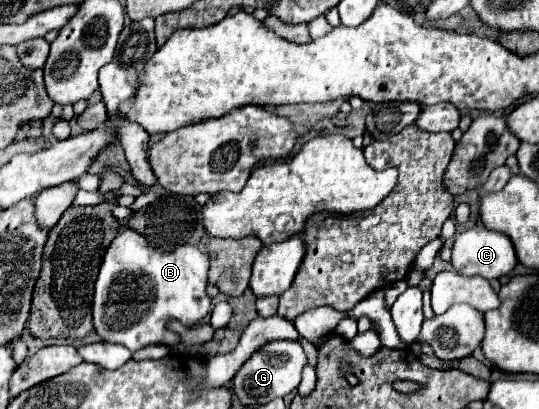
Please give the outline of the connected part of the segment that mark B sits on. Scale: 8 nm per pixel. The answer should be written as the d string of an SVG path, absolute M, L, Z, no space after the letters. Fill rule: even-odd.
M121 228L103 256L95 282L95 332L101 340L123 344L131 352L149 344L177 346L179 336L167 328L167 322L179 320L183 326L195 326L211 312L211 298L205 292L207 270L209 260L197 246L183 244L171 252L157 252L139 232Z

